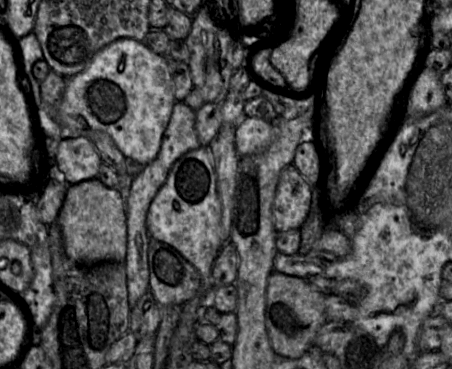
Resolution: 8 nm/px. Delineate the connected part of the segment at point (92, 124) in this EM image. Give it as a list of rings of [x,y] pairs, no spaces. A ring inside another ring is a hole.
[[[121,37],[98,51],[88,67],[67,79],[67,86],[57,109],[56,123],[65,135],[86,136],[94,130],[108,133],[126,158],[147,166],[158,155],[163,134],[177,102],[169,69],[169,58],[152,51],[143,41]]]

